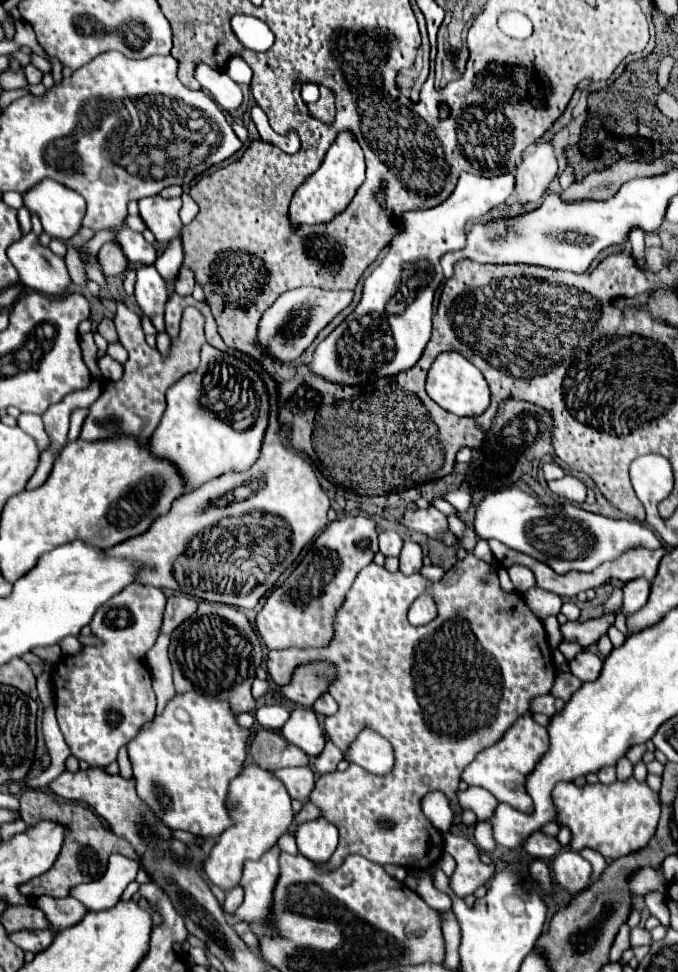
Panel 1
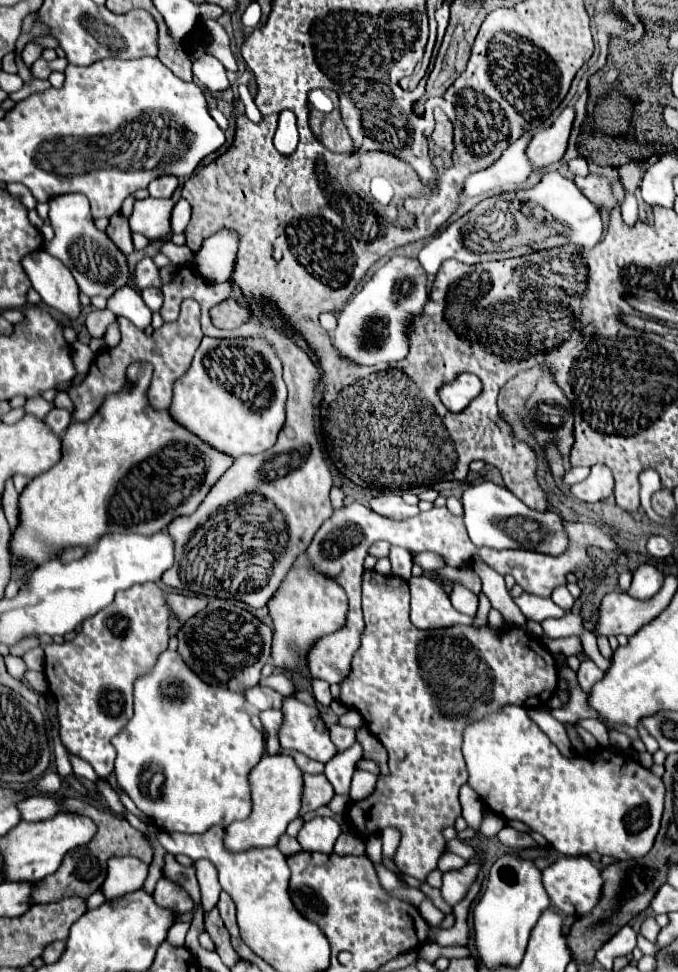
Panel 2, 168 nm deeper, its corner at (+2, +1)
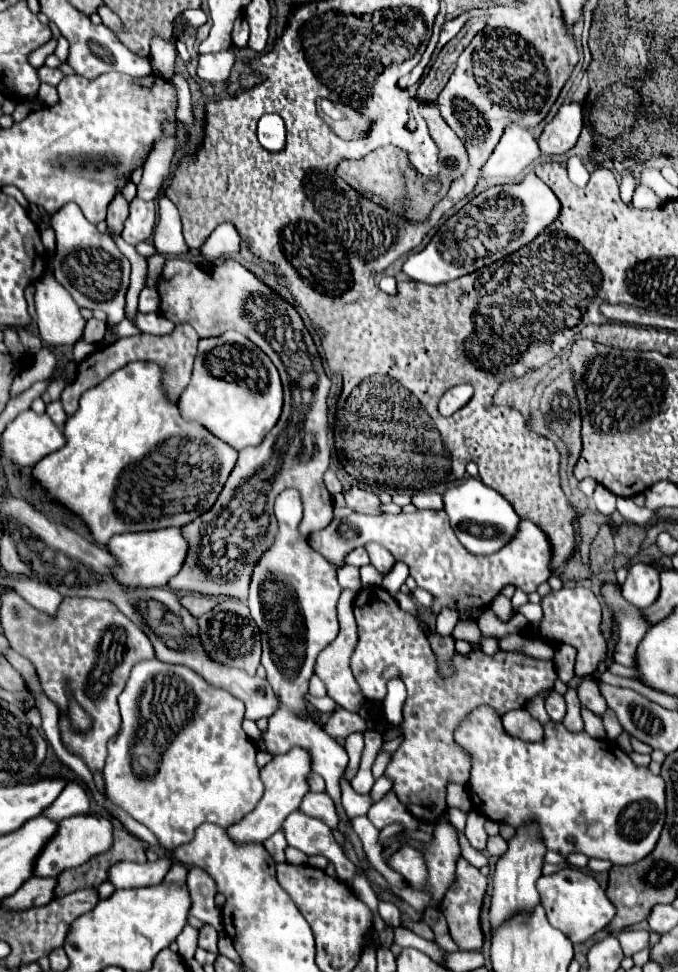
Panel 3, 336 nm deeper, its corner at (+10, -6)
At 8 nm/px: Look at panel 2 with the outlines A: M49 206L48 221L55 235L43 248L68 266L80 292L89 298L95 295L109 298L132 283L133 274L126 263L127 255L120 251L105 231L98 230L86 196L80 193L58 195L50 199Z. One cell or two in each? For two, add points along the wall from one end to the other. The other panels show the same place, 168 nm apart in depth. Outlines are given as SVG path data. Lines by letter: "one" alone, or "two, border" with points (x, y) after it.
A: one

